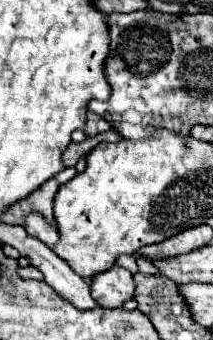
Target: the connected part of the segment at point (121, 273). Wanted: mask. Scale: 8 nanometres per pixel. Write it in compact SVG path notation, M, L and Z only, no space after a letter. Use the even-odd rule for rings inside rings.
M112 266L94 276L92 280L92 296L100 302L102 308L118 308L122 302L130 300L134 294L134 280L130 270Z

